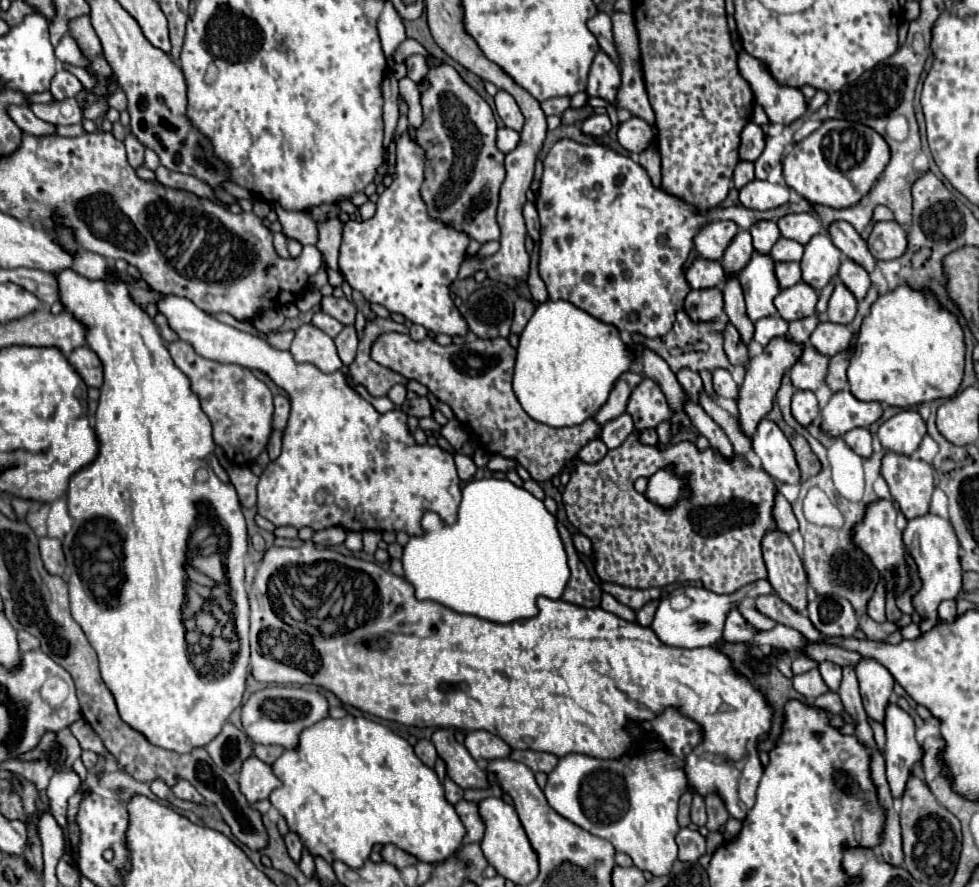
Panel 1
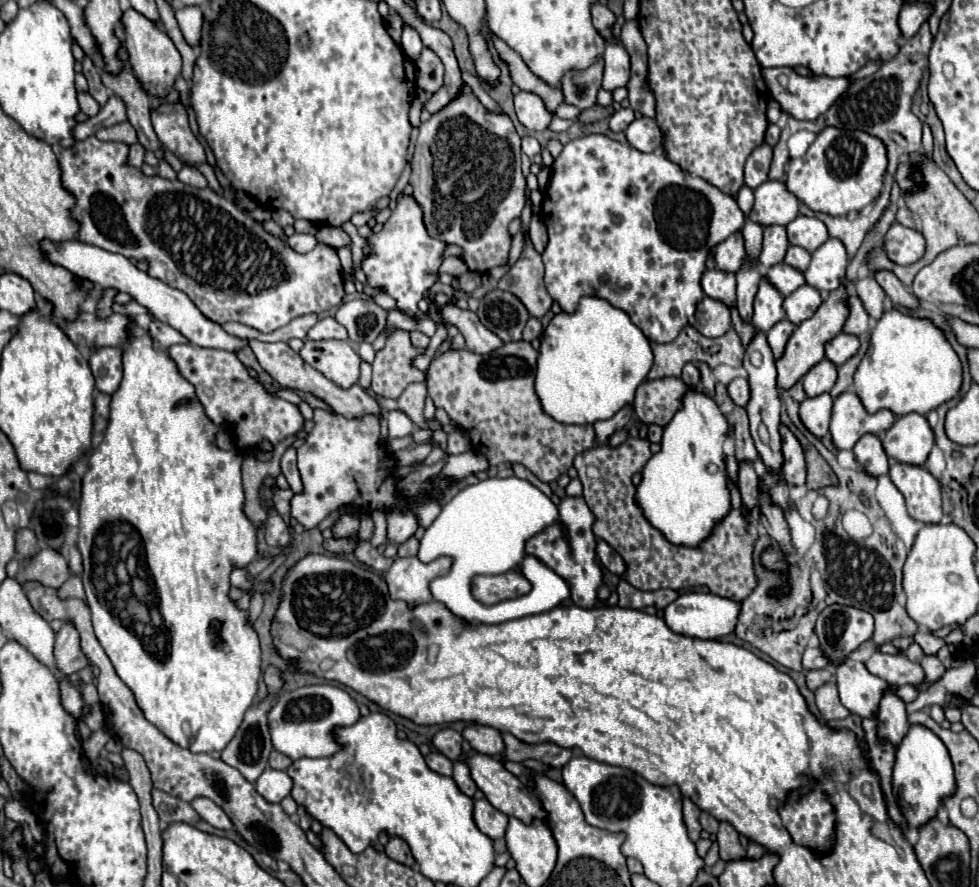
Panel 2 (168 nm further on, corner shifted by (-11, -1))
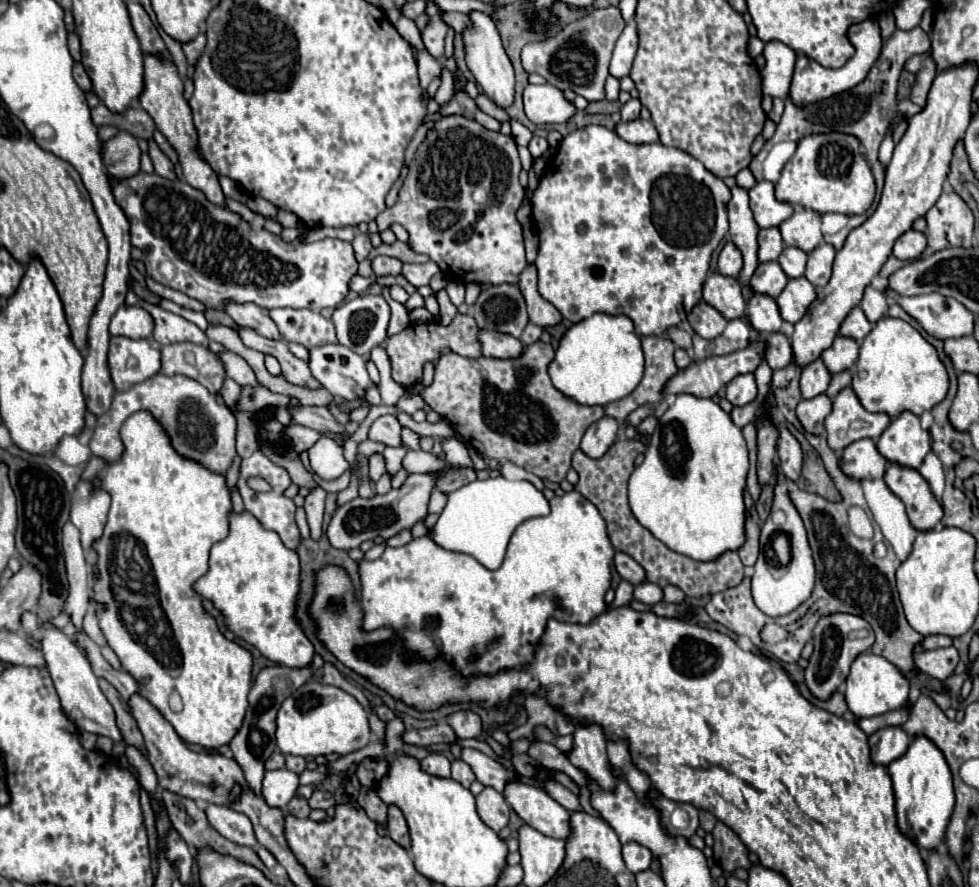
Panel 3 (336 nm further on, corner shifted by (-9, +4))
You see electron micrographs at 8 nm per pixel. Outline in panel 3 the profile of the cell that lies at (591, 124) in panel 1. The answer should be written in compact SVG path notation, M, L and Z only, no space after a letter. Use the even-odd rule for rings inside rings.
M630 99L626 105L622 105L622 121L632 121L632 119L638 119L640 117L640 109L642 109L642 103L640 99Z

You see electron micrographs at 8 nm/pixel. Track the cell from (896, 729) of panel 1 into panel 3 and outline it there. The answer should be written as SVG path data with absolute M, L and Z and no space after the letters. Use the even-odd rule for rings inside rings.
M914 737L908 751L888 765L888 775L894 783L898 829L920 849L936 851L944 841L946 825L954 809L952 773L942 751L930 739Z

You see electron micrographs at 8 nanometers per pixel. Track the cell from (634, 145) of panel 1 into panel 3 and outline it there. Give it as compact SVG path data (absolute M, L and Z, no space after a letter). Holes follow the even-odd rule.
M634 119L628 123L618 123L614 131L628 143L656 143L658 141L658 131L652 121L644 119Z

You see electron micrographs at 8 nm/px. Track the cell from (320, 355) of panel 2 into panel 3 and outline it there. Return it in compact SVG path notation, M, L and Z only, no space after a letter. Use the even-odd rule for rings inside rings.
M322 345L310 349L310 371L332 395L346 401L364 399L370 385L366 361L344 345Z

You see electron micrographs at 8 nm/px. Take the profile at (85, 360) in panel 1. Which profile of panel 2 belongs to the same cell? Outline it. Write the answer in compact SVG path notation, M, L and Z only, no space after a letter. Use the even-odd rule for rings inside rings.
M98 348L90 352L88 362L92 368L92 374L96 378L96 388L100 392L112 394L118 390L118 384L122 380L122 362L120 362L122 350L120 348Z

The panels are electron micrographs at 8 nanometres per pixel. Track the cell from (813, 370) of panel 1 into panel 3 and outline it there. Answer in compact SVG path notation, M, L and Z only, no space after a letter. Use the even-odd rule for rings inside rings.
M816 359L814 363L808 363L802 369L800 377L800 391L804 399L814 399L816 395L822 395L830 383L830 371L824 367L822 359Z

